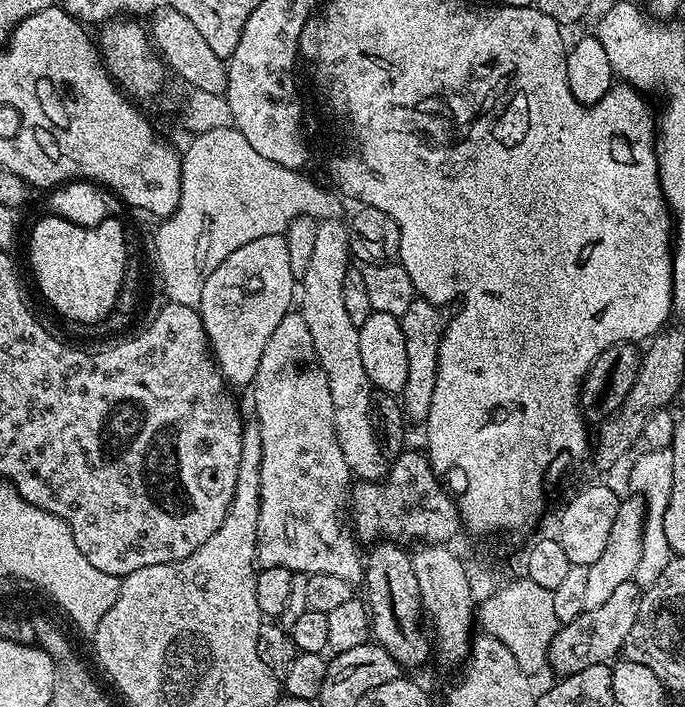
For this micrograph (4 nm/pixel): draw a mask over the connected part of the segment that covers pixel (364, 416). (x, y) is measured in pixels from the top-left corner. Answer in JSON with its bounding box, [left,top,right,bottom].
[298,218,389,481]

